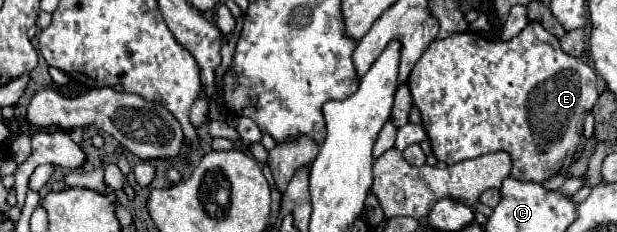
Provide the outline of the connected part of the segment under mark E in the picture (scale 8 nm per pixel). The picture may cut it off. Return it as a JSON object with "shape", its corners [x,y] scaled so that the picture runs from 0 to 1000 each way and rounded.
{"shape":[[[859,95],[843,155],[823,172],[823,181],[794,181],[768,138],[752,138],[752,147],[733,147],[733,164],[723,164],[720,181],[700,181],[694,198],[694,216],[684,233],[681,267],[668,293],[665,336],[661,336],[661,379],[668,397],[671,448],[681,466],[684,491],[684,543],[697,595],[703,672],[720,698],[720,707],[739,707],[749,698],[755,681],[771,681],[781,664],[794,664],[794,655],[823,655],[827,690],[830,690],[830,733],[827,733],[827,767],[836,776],[849,776],[849,784],[885,784],[888,767],[895,767],[898,750],[904,750],[911,724],[921,724],[940,612],[943,612],[943,543],[947,543],[947,509],[950,491],[959,474],[959,457],[969,431],[969,397],[966,397],[966,310],[947,276],[940,250],[927,250],[921,233],[914,233],[908,216],[908,181],[901,155],[895,155],[891,138],[885,138],[872,95]]]}

